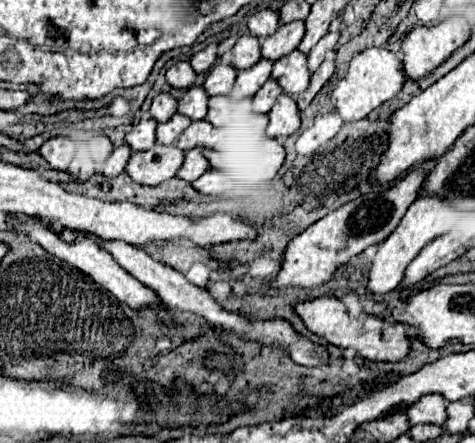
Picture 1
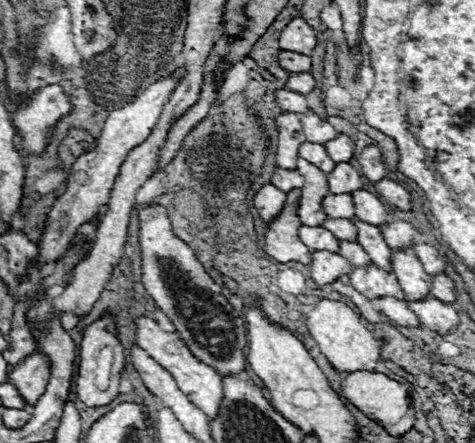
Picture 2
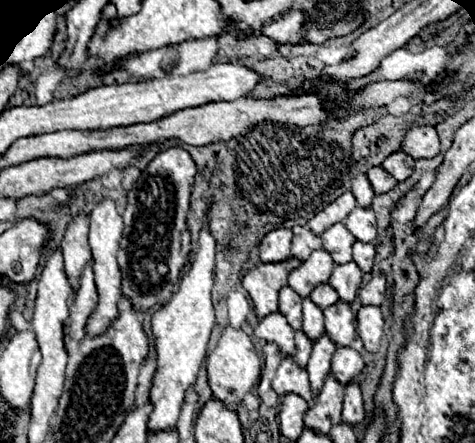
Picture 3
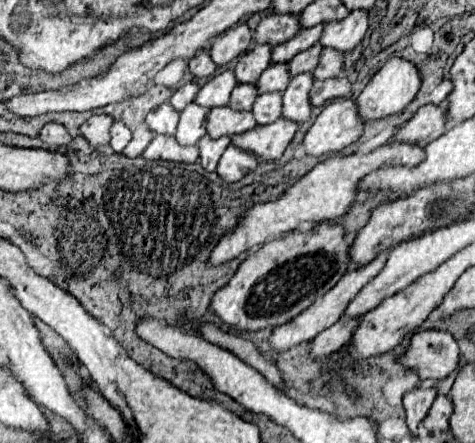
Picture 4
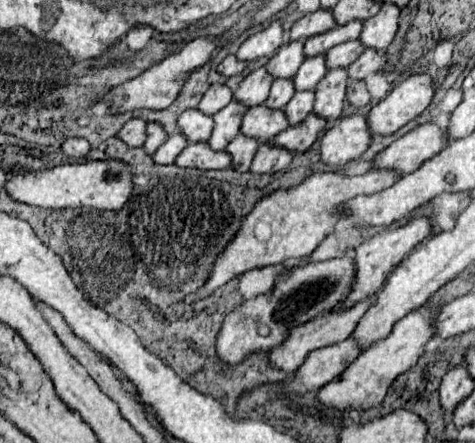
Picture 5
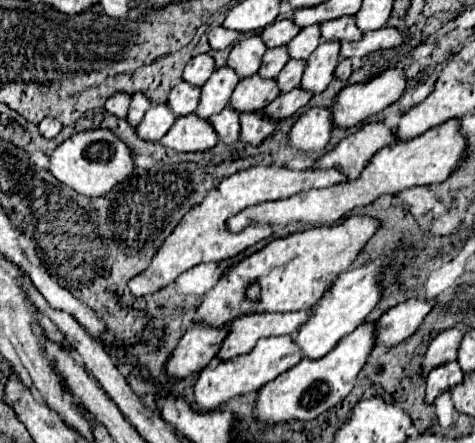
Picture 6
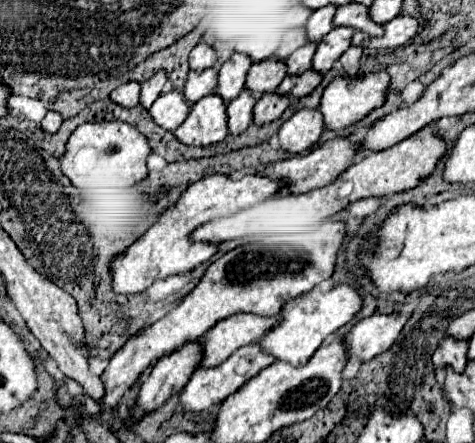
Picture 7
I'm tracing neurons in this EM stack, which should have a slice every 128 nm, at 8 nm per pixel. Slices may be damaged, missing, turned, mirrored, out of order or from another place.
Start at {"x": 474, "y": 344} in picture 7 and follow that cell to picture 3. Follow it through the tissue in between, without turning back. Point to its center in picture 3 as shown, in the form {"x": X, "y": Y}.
{"x": 3, "y": 258}

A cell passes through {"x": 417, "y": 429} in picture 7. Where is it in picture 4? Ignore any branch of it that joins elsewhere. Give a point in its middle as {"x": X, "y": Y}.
{"x": 354, "y": 442}

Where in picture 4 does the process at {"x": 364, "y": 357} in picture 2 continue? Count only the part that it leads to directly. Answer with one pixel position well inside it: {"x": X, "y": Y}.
{"x": 338, "y": 127}

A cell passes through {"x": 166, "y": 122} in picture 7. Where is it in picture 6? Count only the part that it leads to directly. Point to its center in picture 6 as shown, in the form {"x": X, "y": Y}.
{"x": 158, "y": 119}

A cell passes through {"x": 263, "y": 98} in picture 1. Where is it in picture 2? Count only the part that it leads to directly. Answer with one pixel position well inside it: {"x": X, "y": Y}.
{"x": 352, "y": 251}

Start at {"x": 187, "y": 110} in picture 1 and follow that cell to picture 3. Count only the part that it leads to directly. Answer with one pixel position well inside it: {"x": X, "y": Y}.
{"x": 345, "y": 280}

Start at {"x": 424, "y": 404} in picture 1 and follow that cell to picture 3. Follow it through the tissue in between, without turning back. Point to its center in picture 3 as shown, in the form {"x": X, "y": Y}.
{"x": 37, "y": 176}

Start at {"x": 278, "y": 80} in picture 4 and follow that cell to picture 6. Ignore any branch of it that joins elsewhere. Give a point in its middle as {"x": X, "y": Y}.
{"x": 300, "y": 47}

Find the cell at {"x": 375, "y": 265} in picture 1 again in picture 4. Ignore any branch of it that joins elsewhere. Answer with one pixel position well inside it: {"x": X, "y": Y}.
{"x": 327, "y": 310}

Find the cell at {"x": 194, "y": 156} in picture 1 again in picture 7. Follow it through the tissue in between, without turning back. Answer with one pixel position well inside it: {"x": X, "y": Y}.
{"x": 240, "y": 110}

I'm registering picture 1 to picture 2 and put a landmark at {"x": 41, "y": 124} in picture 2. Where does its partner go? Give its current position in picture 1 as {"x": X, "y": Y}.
{"x": 155, "y": 396}

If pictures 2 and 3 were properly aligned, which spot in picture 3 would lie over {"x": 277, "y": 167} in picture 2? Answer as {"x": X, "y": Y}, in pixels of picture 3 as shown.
{"x": 303, "y": 210}

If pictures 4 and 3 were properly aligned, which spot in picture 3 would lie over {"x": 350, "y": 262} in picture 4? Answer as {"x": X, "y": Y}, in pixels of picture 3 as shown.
{"x": 130, "y": 273}

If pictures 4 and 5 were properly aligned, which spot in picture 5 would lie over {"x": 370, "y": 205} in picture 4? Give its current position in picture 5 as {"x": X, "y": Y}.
{"x": 394, "y": 215}

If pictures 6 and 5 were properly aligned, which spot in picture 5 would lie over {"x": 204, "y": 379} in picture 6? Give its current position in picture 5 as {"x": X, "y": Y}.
{"x": 232, "y": 393}

